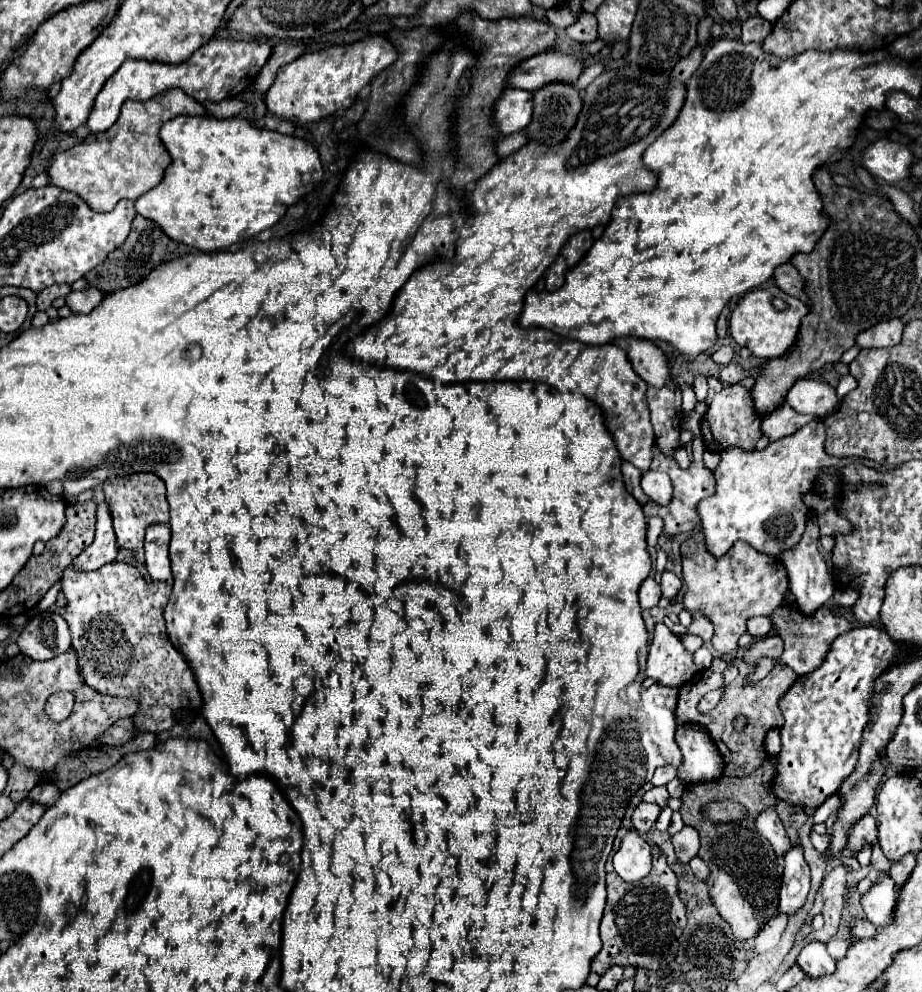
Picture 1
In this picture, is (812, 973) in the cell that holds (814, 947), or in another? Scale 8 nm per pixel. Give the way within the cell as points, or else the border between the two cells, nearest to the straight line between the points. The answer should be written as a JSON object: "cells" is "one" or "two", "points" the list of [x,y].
{"cells":"one","points":[[815,960]]}

